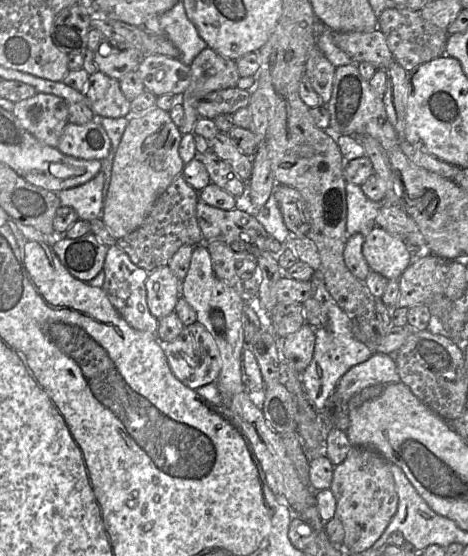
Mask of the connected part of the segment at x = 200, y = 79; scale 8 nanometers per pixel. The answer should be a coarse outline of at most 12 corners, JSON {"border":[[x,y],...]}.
{"border":[[207,47],[190,66],[182,135],[193,133],[206,95],[237,86],[236,61]]}

